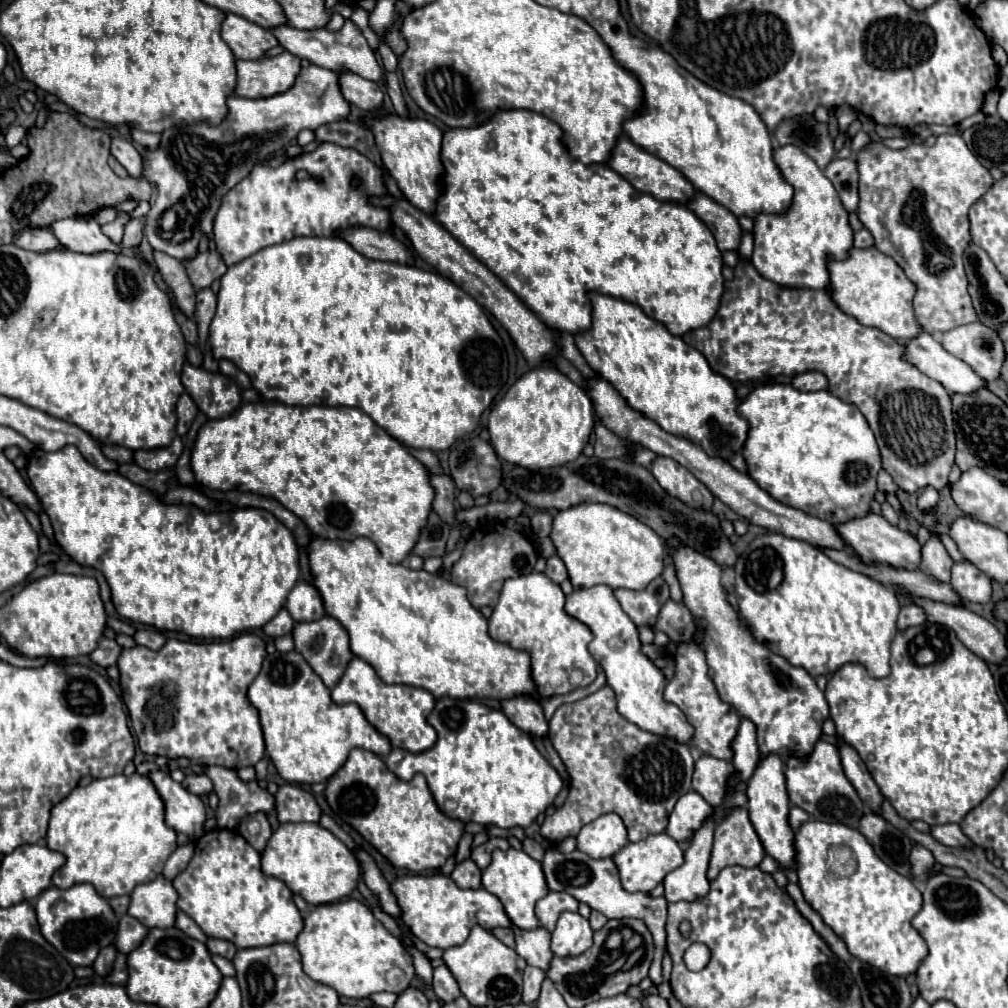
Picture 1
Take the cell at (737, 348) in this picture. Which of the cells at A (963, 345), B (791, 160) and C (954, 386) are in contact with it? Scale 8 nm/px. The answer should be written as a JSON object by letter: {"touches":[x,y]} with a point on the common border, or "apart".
{"A":"apart","B":{"touches":[781,284]},"C":{"touches":[921,370]}}

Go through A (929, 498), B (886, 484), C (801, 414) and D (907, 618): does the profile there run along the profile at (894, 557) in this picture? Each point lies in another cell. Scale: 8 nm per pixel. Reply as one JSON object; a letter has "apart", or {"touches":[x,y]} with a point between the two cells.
{"A":"apart","B":"apart","C":{"touches":[852,519]},"D":"apart"}

